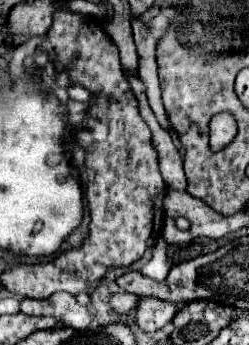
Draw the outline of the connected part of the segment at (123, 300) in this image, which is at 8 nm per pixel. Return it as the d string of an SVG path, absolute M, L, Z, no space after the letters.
M122 292L122 294L114 294L114 296L110 298L110 304L112 304L112 308L114 308L116 312L128 314L128 312L132 312L132 310L138 306L138 300L140 300L140 296Z

